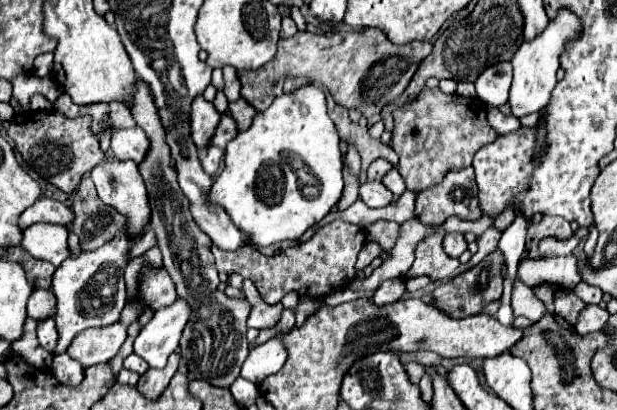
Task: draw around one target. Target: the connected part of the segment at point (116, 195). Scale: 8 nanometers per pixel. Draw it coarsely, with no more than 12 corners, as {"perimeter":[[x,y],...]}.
{"perimeter":[[103,161],[91,171],[99,199],[143,237],[151,207],[133,161]]}

